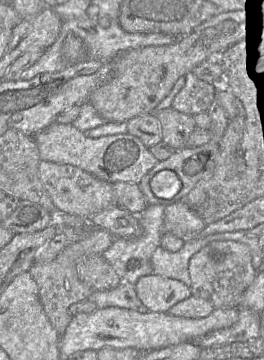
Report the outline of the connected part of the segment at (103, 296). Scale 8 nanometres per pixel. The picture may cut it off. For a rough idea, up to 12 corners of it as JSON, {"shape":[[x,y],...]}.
{"shape":[[134,286],[94,291],[88,300],[99,309],[118,307],[149,312]]}

